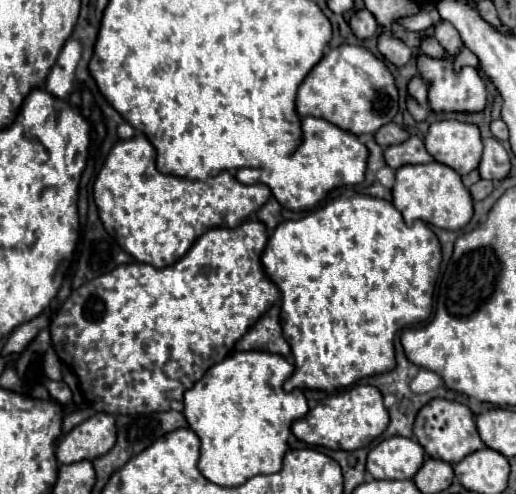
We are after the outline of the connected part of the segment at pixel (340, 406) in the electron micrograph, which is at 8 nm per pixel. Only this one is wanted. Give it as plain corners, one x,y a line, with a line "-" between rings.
356,385
344,389
342,393
334,393
322,399
312,411
308,411
306,417
298,419
292,425
292,433
300,441
314,447
352,451
352,449
366,447
386,427
388,427
388,411
382,403
382,393
372,385

